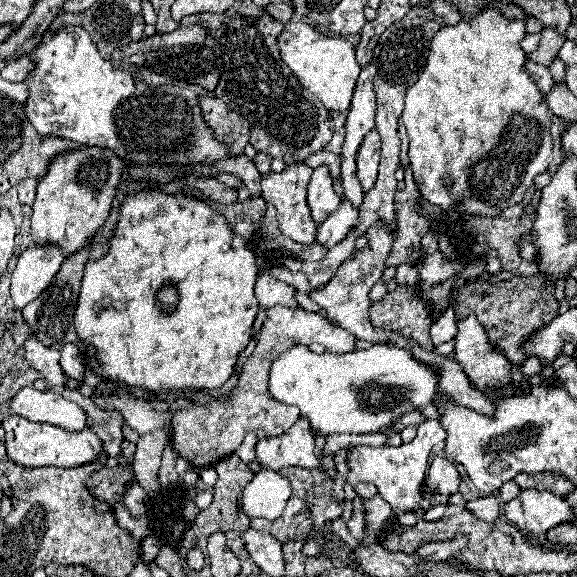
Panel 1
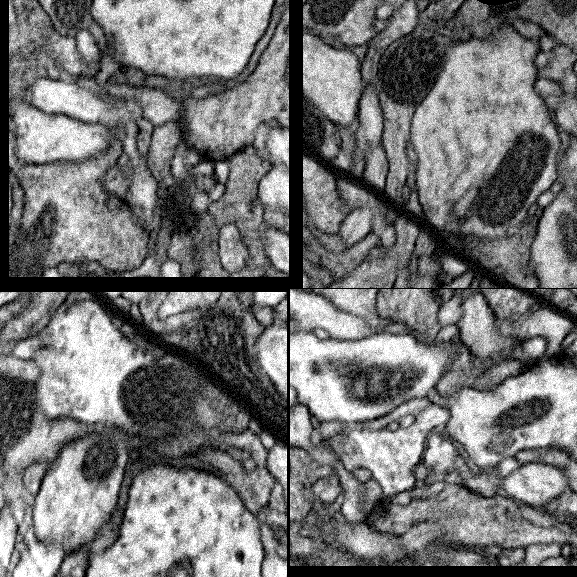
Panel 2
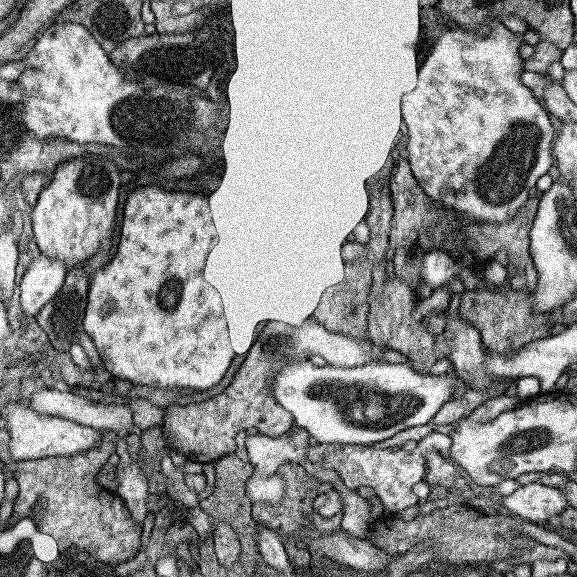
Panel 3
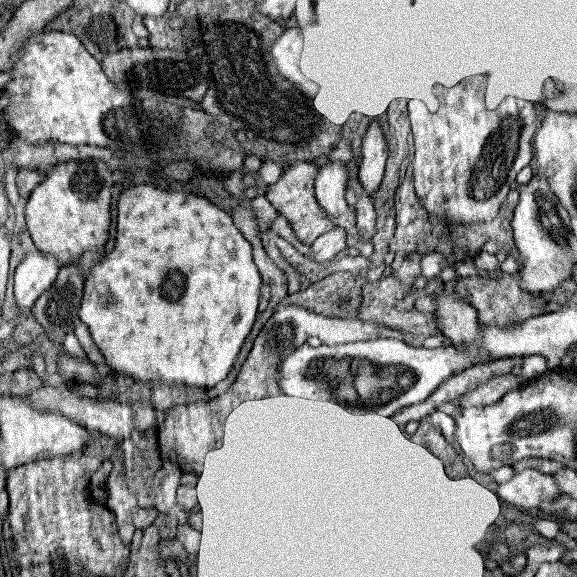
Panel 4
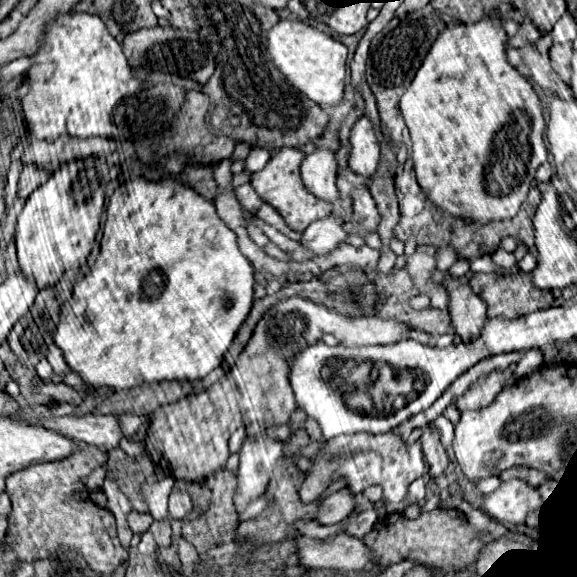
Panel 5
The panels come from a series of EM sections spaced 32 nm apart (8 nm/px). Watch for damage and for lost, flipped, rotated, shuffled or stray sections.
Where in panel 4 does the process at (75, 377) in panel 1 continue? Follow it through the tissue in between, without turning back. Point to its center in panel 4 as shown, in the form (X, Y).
(71, 345)

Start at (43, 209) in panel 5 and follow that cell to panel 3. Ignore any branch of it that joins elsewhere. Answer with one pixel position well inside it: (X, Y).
(76, 216)

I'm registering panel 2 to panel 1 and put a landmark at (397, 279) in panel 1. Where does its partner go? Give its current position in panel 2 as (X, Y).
(419, 274)

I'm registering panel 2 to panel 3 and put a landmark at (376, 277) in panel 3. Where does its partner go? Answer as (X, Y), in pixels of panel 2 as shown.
(400, 274)

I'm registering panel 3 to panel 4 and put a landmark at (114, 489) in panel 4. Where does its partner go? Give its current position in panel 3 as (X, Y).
(122, 479)

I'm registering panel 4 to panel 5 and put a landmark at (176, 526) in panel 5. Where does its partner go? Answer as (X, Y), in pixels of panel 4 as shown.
(183, 517)

